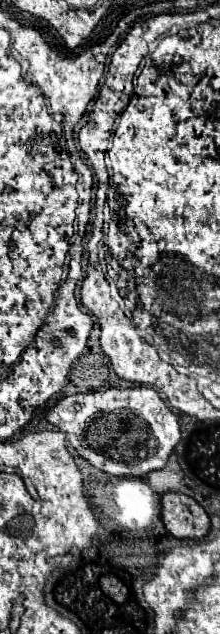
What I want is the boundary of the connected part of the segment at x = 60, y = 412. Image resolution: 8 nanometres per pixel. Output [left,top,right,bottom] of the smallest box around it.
[47,386,181,478]

